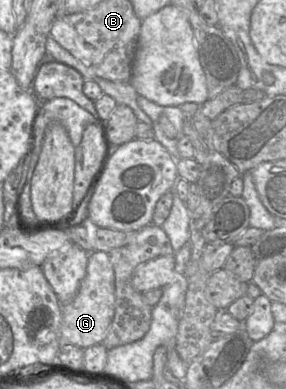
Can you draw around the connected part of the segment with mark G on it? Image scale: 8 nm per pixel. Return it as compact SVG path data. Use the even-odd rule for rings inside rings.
M93 251L88 254L86 275L74 298L62 306L61 339L86 349L105 339L115 313L115 275L109 254Z

